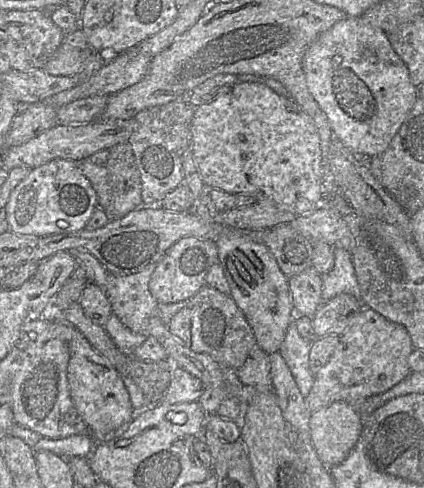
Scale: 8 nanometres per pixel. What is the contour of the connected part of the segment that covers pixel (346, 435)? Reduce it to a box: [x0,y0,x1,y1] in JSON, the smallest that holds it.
[311,401,364,468]

